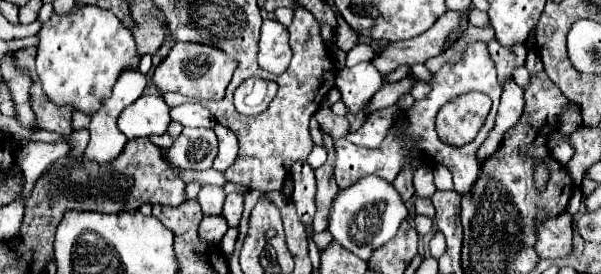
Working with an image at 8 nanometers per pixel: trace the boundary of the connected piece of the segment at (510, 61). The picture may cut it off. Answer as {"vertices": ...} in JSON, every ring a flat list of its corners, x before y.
{"vertices":[[495,40,489,42,489,54,495,62,497,74,499,74,499,82,503,84,507,78,511,78,511,72,519,66,525,64,525,56,527,56,527,46,525,44,515,44,515,46,501,46]]}

